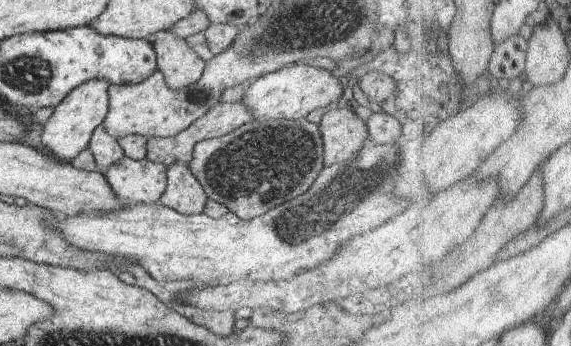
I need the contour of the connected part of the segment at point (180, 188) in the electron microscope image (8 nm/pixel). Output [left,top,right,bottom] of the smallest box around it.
[160,163,208,215]

